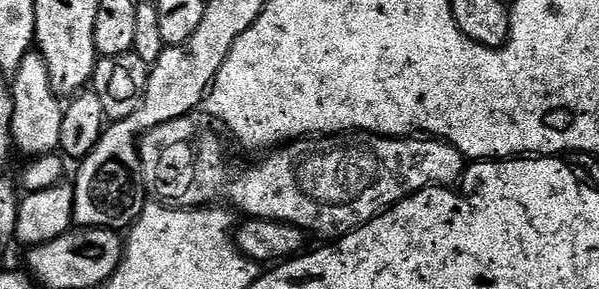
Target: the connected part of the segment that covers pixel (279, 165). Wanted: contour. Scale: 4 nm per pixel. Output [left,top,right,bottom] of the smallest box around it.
[152,134,464,242]

